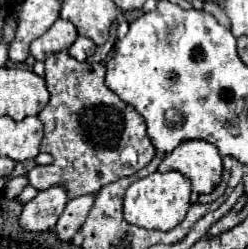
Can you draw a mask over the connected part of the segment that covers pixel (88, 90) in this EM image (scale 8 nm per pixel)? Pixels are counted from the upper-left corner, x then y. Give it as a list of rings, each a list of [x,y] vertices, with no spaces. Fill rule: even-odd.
[[[63,50],[63,52],[51,54],[45,60],[45,82],[47,82],[47,90],[49,90],[49,104],[37,116],[45,126],[41,152],[49,152],[55,158],[55,162],[47,168],[33,168],[27,174],[31,186],[35,186],[37,190],[47,190],[47,188],[59,184],[59,186],[67,188],[69,198],[77,198],[79,194],[95,194],[103,186],[107,186],[123,176],[135,174],[137,170],[141,170],[143,166],[147,166],[153,160],[155,148],[145,132],[143,116],[105,86],[105,62],[93,62],[93,64],[77,62]],[[125,148],[135,150],[137,160],[133,164],[125,164],[121,160],[121,154]]]

